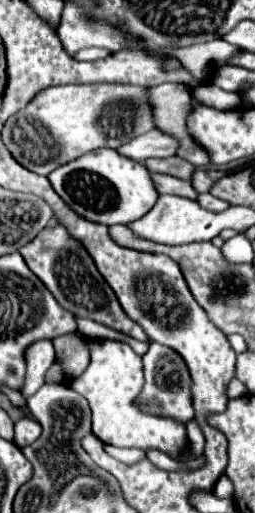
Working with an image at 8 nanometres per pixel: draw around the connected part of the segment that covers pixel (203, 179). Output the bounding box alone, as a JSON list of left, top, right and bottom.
[191,169,225,193]

